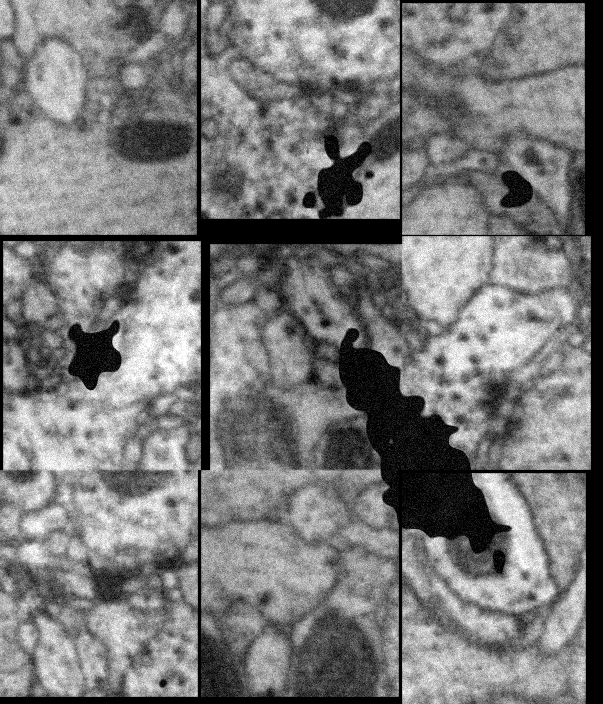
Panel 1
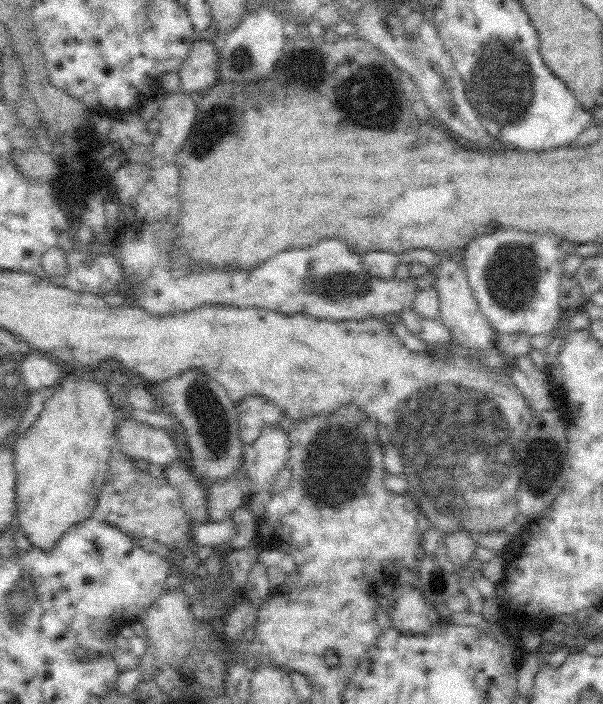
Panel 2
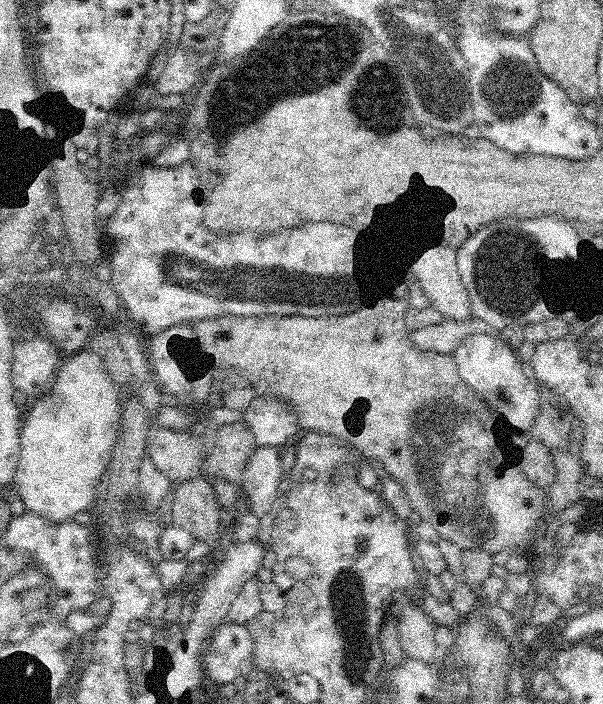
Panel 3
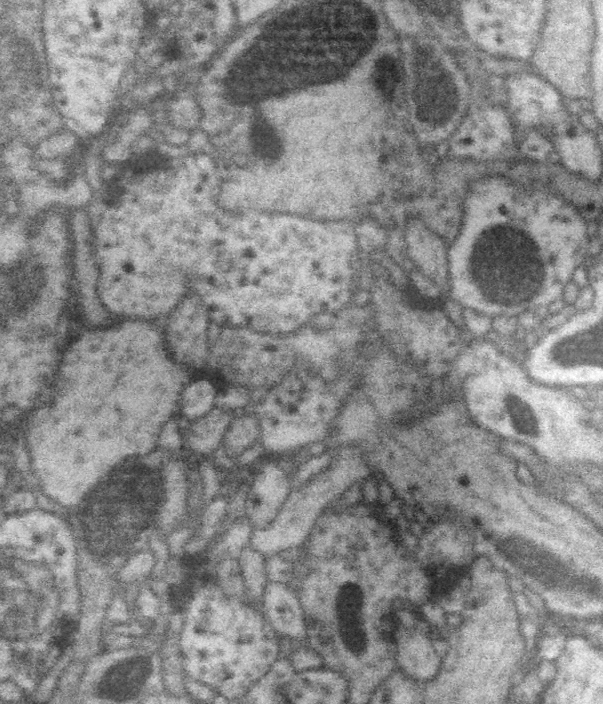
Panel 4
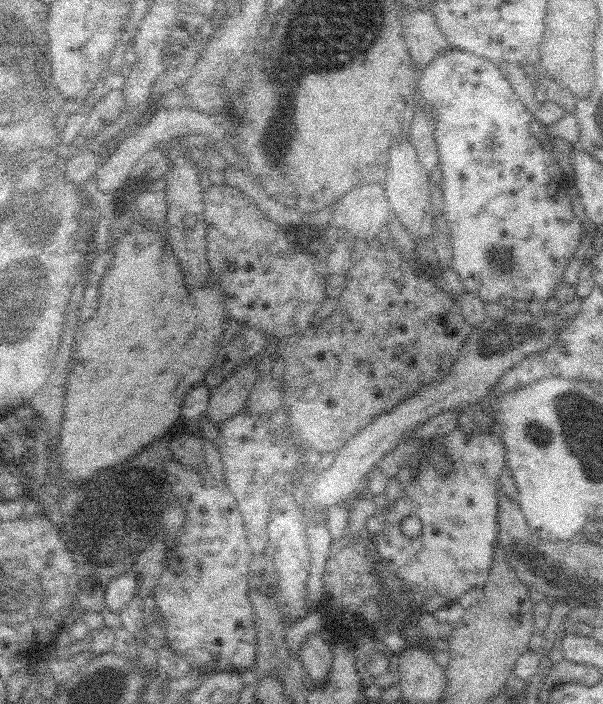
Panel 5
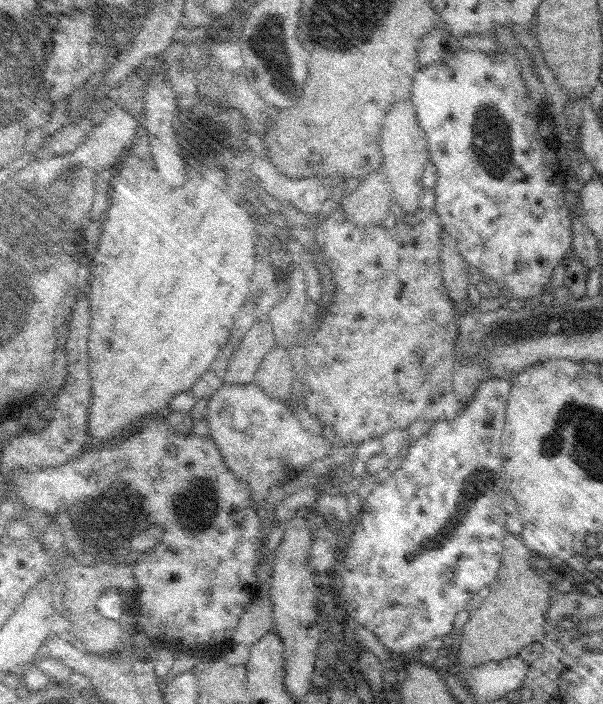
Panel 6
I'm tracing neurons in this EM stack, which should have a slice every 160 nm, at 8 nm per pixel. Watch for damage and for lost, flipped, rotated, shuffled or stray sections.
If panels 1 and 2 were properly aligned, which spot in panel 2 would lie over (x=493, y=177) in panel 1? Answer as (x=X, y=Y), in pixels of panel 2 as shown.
(x=109, y=409)

